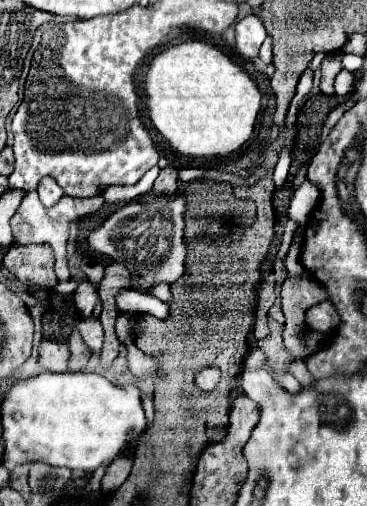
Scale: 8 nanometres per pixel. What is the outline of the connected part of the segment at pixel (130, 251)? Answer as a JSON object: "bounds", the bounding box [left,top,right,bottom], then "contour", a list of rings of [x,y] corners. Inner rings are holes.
{"bounds":[86,194,186,288],"contour":[[[176,194],[176,198],[172,196],[162,196],[158,200],[152,202],[130,202],[122,208],[118,208],[112,216],[108,216],[98,228],[94,228],[88,238],[86,238],[86,246],[102,256],[110,256],[116,262],[122,262],[130,272],[138,272],[144,276],[142,288],[148,288],[154,282],[176,282],[182,272],[184,272],[184,258],[186,258],[186,248],[184,248],[184,220],[182,220],[182,212],[184,212],[184,198],[180,194]]]}

